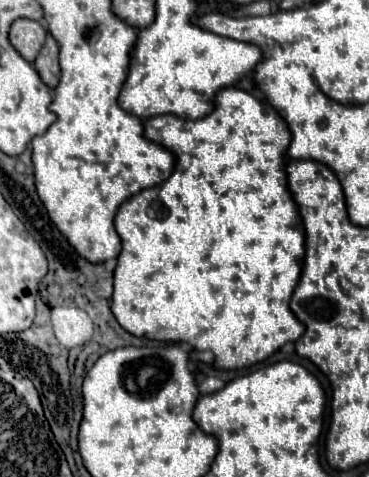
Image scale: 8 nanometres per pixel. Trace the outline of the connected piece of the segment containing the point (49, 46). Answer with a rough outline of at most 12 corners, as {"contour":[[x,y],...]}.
{"contour":[[46,42],[34,62],[40,78],[56,86],[60,78],[58,42]]}

